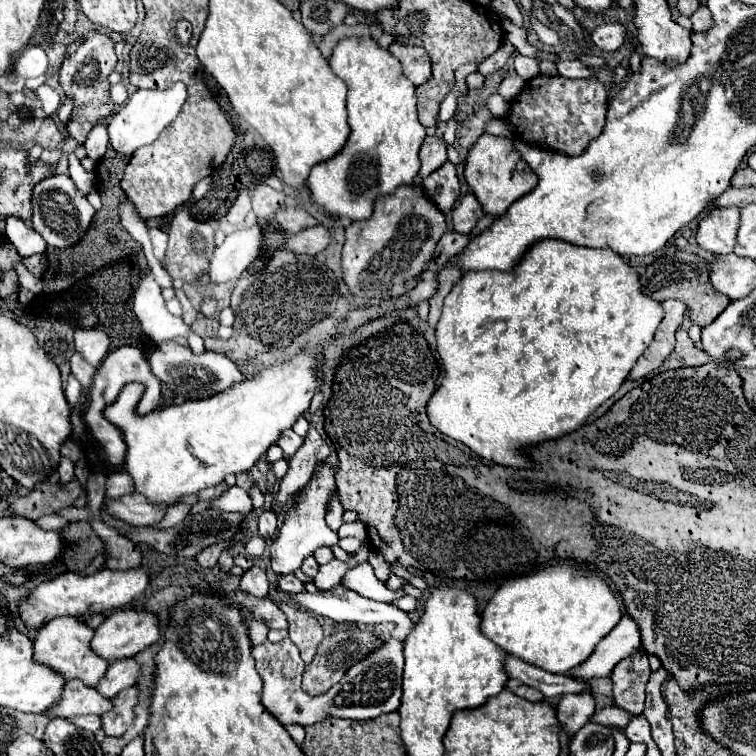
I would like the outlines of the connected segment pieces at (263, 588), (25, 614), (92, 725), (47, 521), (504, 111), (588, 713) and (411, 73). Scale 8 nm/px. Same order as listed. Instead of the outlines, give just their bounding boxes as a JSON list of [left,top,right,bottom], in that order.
[[240,566,269,598],[20,564,150,628],[74,716,102,732],[36,514,70,530],[486,93,511,117],[558,696,594,746],[388,42,430,86]]

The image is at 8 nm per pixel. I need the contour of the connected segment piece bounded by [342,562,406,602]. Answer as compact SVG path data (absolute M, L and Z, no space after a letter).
M368 562L358 564L356 568L350 568L344 574L342 584L346 584L346 588L350 588L350 590L366 596L366 598L374 598L374 600L380 600L380 602L394 602L394 600L398 600L406 594L402 588L390 590L388 586L384 586L384 582L380 582L374 576L374 570Z

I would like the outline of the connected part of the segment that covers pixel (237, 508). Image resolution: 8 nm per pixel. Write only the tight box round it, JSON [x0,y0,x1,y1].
[214,486,254,514]

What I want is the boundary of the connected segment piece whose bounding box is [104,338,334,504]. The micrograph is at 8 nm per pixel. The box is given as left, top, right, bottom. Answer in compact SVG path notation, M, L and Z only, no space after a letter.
M320 338L320 342L304 348L294 358L262 368L250 378L236 382L222 392L216 392L214 396L202 400L186 400L184 404L172 404L146 416L138 416L134 412L138 402L138 388L124 388L118 400L104 410L104 416L124 434L124 442L128 444L126 470L134 478L136 492L146 494L150 502L174 504L184 494L198 494L202 488L220 484L228 474L248 472L254 462L266 454L270 444L276 444L282 432L292 428L294 422L308 412L314 394L324 384L322 370L318 368L318 352L328 348L332 340L334 338Z

